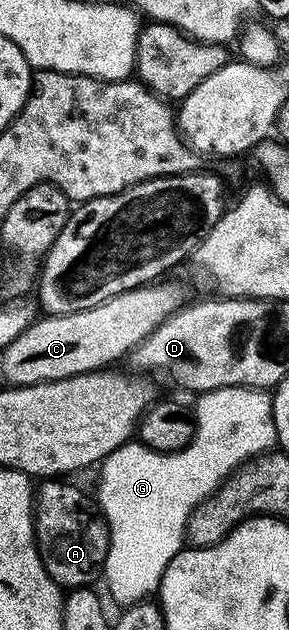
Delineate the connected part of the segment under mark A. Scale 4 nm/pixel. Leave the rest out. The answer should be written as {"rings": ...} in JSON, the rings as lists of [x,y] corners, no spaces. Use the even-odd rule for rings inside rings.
{"rings":[[[47,477],[40,482],[43,483],[40,487],[38,484],[34,488],[35,544],[50,579],[60,589],[74,589],[94,584],[94,579],[100,578],[103,562],[107,556],[109,533],[107,532],[107,521],[103,517],[102,510],[97,506],[96,500],[92,496],[90,499],[81,488],[63,482],[67,481],[59,477]]]}

